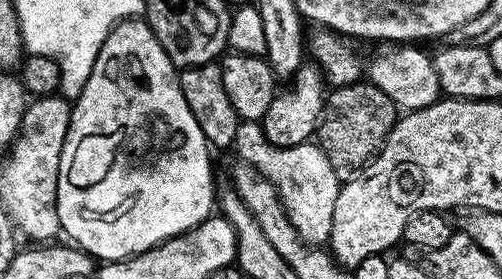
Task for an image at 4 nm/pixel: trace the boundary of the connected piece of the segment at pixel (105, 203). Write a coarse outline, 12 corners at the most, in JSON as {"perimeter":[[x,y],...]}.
{"perimeter":[[144,18],[72,104],[60,231],[128,260],[213,215],[212,156]]}

